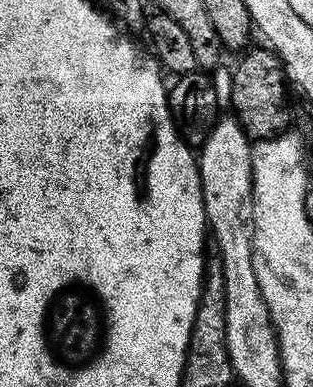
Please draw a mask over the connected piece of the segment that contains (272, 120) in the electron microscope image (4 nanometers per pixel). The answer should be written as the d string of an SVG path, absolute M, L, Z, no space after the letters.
M249 47L240 54L237 66L233 69L233 82L229 85L229 101L233 104L232 112L237 121L243 127L243 131L254 142L266 141L269 137L277 137L280 133L286 132L289 125L289 89L285 76L285 66L277 54L269 47L253 49Z

